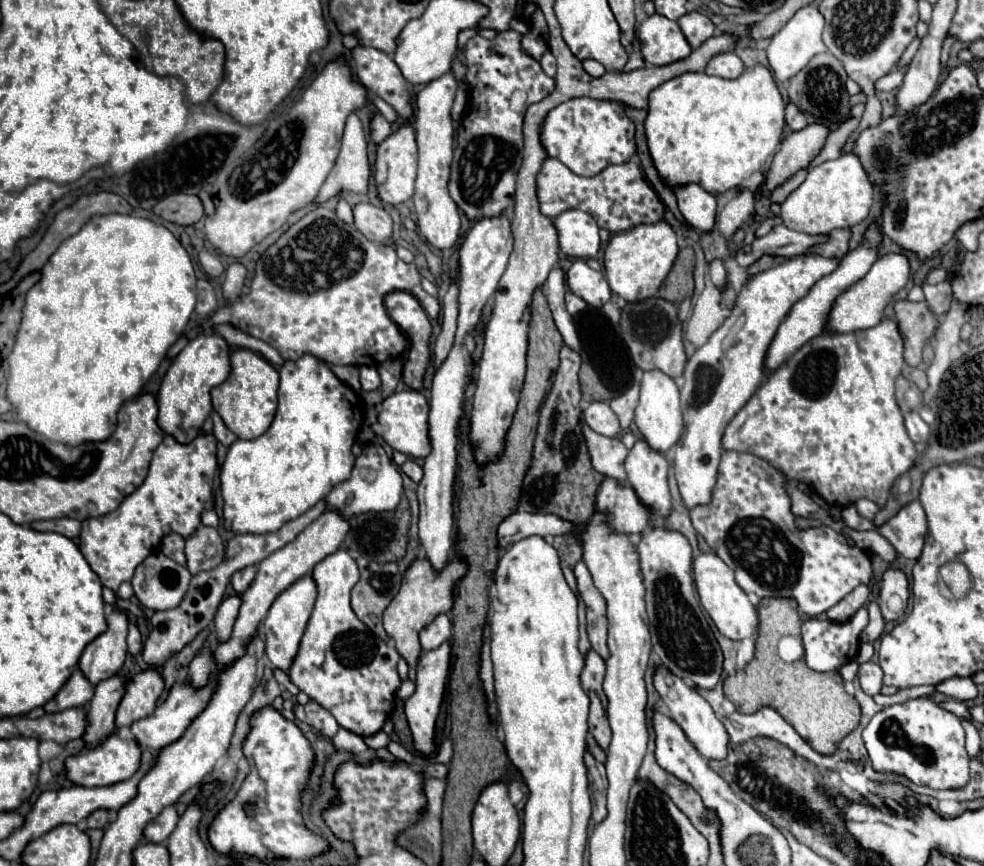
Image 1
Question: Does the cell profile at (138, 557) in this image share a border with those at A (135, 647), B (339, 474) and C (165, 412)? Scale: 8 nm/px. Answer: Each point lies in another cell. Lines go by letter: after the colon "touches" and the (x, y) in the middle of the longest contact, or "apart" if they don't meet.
A: apart
B: touches (217, 476)
C: touches (182, 443)

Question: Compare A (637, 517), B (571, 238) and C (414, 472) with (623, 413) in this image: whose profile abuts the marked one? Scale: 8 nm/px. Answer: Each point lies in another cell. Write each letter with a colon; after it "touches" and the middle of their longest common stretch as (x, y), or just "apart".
A: apart
B: apart
C: apart

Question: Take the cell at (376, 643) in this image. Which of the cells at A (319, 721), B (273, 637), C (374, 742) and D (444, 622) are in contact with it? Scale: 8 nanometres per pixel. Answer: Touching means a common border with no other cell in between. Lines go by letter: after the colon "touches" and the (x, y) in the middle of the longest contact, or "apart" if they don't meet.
A: touches (327, 711)
B: touches (307, 620)
C: touches (373, 733)
D: apart

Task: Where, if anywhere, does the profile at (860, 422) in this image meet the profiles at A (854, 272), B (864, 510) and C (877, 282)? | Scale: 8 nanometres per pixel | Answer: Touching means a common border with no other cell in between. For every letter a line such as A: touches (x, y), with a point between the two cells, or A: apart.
A: touches (796, 351)
B: touches (868, 499)
C: touches (855, 330)

